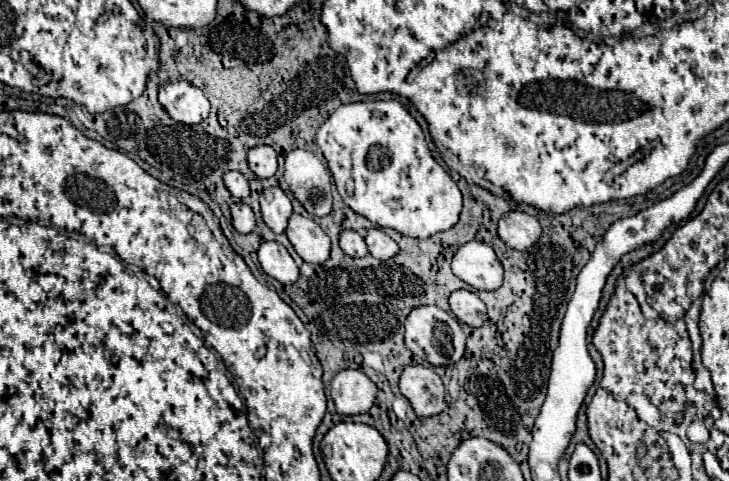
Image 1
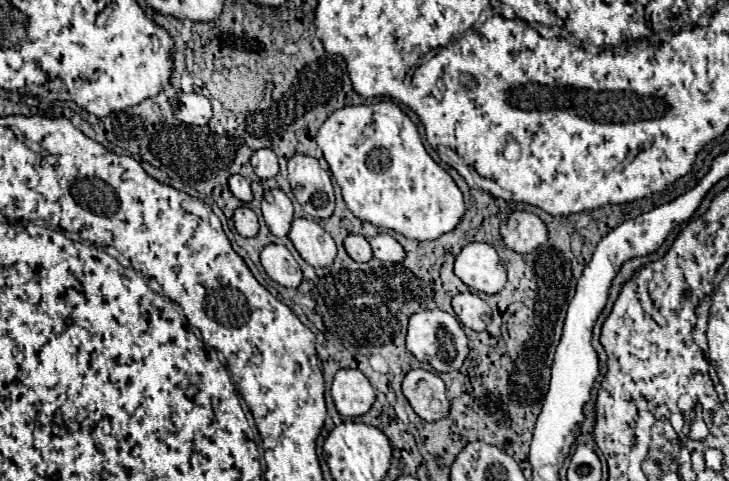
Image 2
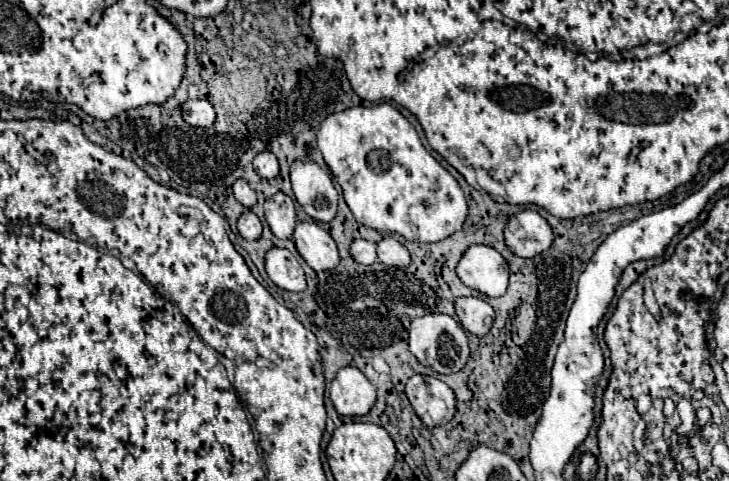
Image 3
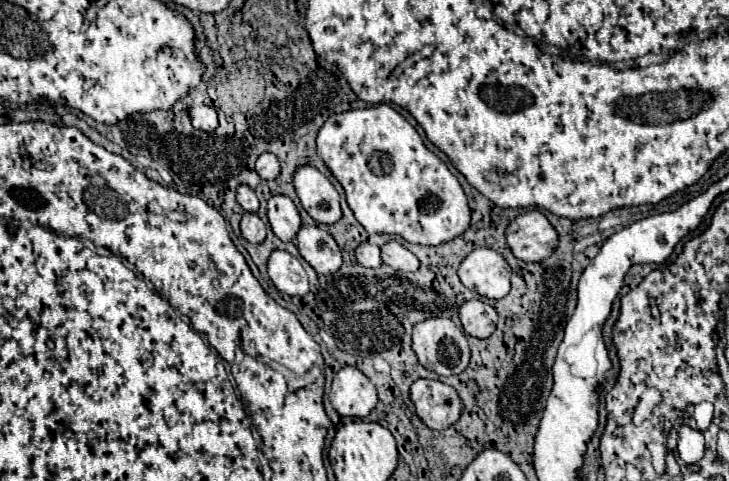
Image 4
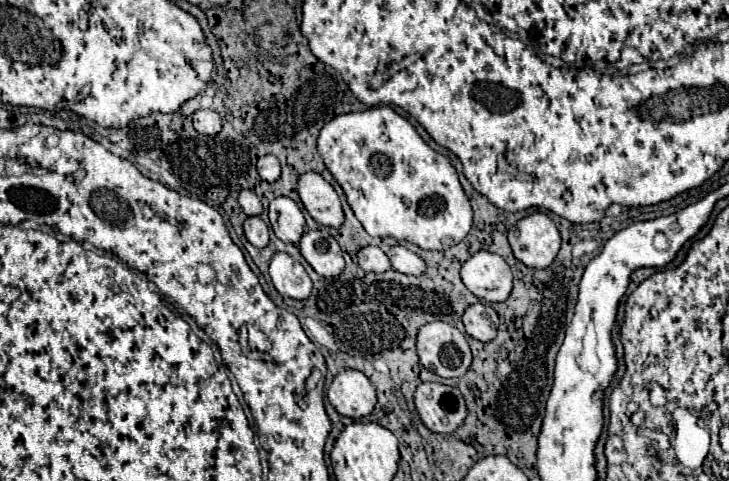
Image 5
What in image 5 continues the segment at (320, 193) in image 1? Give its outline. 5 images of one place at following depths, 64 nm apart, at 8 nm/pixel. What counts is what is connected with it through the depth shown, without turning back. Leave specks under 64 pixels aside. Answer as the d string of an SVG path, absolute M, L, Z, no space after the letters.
M306 172L298 180L298 194L308 214L322 226L340 228L344 212L336 190L316 172Z

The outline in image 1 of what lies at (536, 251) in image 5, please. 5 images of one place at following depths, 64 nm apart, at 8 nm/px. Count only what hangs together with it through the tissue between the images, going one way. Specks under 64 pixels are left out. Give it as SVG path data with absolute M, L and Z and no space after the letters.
M518 210L504 216L498 224L498 236L502 238L502 242L508 248L514 248L520 252L534 246L540 234L542 234L540 222L534 216L526 212L518 212Z

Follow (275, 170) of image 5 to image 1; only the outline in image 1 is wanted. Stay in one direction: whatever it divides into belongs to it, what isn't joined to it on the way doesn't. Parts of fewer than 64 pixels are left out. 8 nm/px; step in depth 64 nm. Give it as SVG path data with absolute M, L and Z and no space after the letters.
M256 146L248 152L248 164L258 178L270 178L276 174L276 152L268 146Z

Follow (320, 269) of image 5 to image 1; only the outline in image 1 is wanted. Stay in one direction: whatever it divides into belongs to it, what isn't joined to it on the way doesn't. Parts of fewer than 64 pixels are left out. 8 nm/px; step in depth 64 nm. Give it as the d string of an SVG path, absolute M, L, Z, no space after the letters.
M294 214L288 222L286 236L304 262L324 264L330 258L330 238L312 218Z

